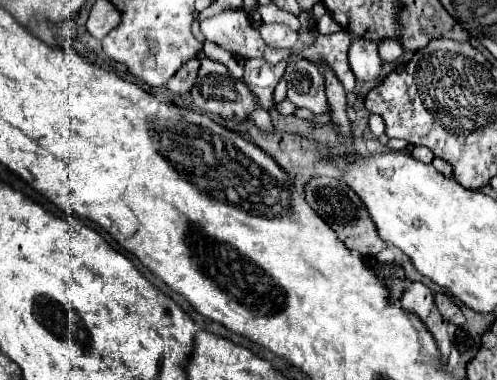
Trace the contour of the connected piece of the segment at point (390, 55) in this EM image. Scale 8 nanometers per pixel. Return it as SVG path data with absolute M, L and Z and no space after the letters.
M398 39L378 41L378 49L380 49L380 57L384 63L394 63L402 55L402 45Z

